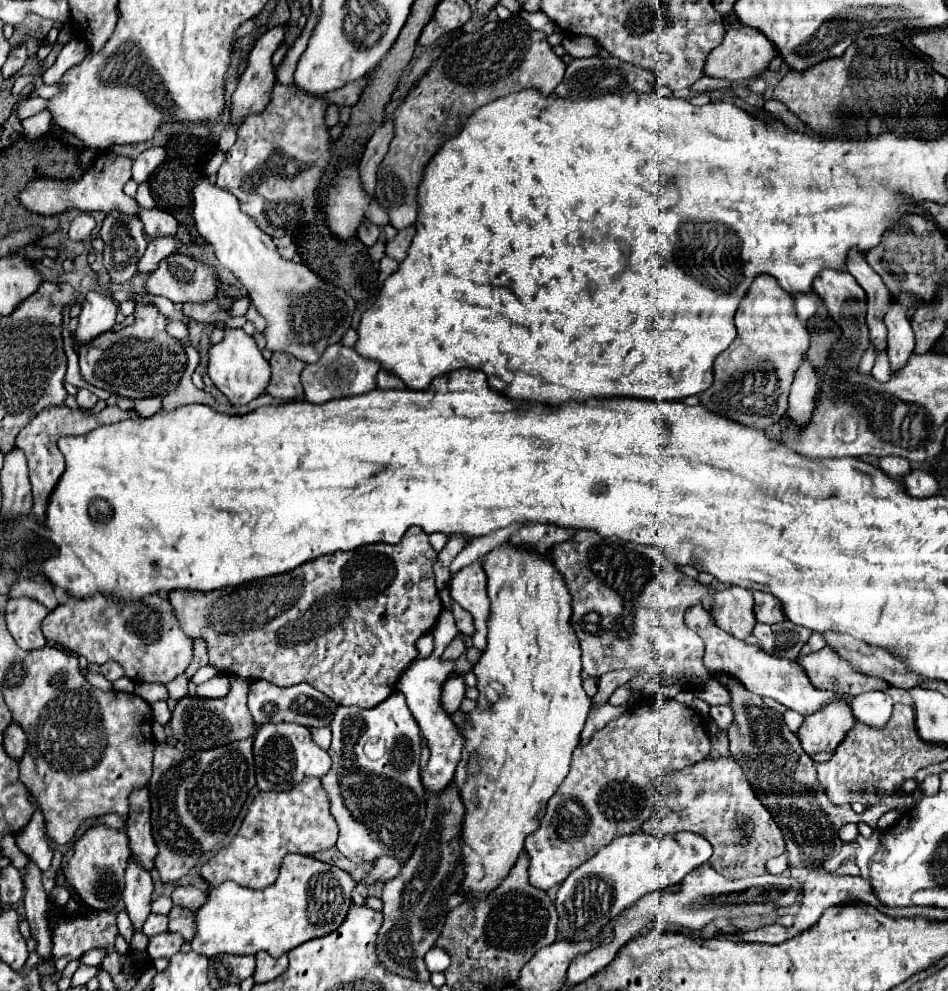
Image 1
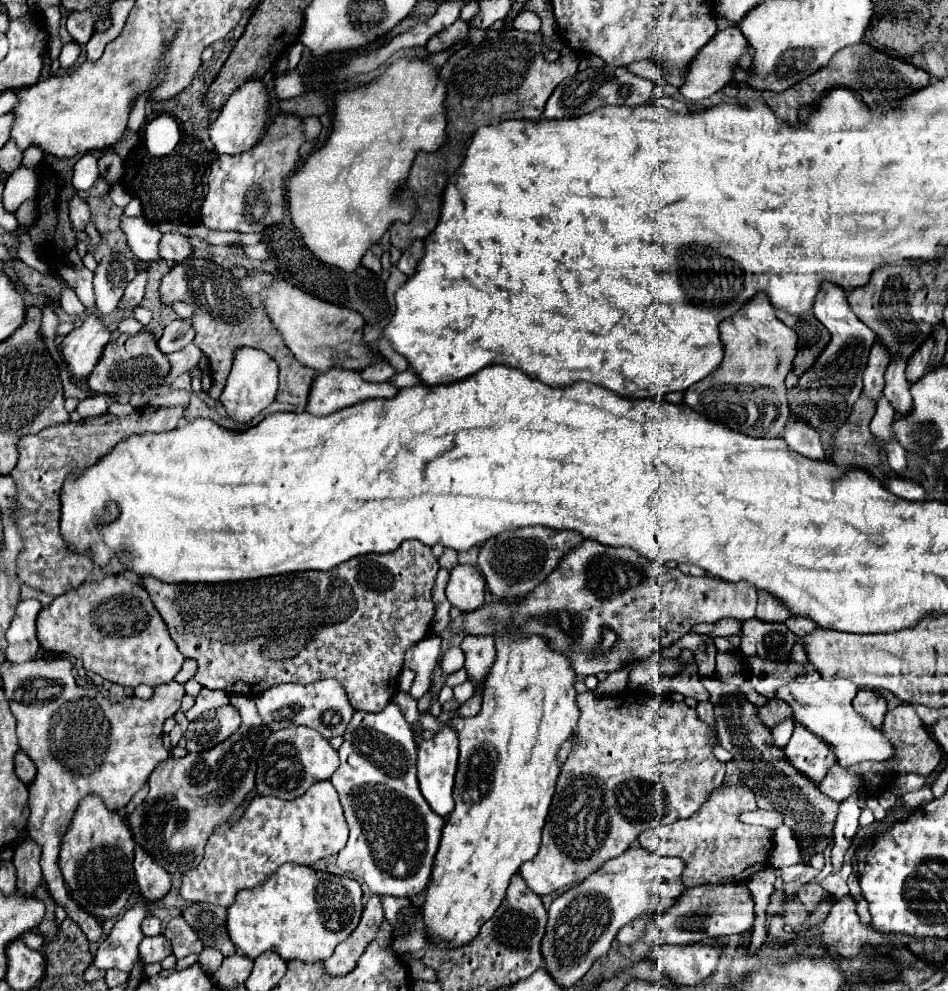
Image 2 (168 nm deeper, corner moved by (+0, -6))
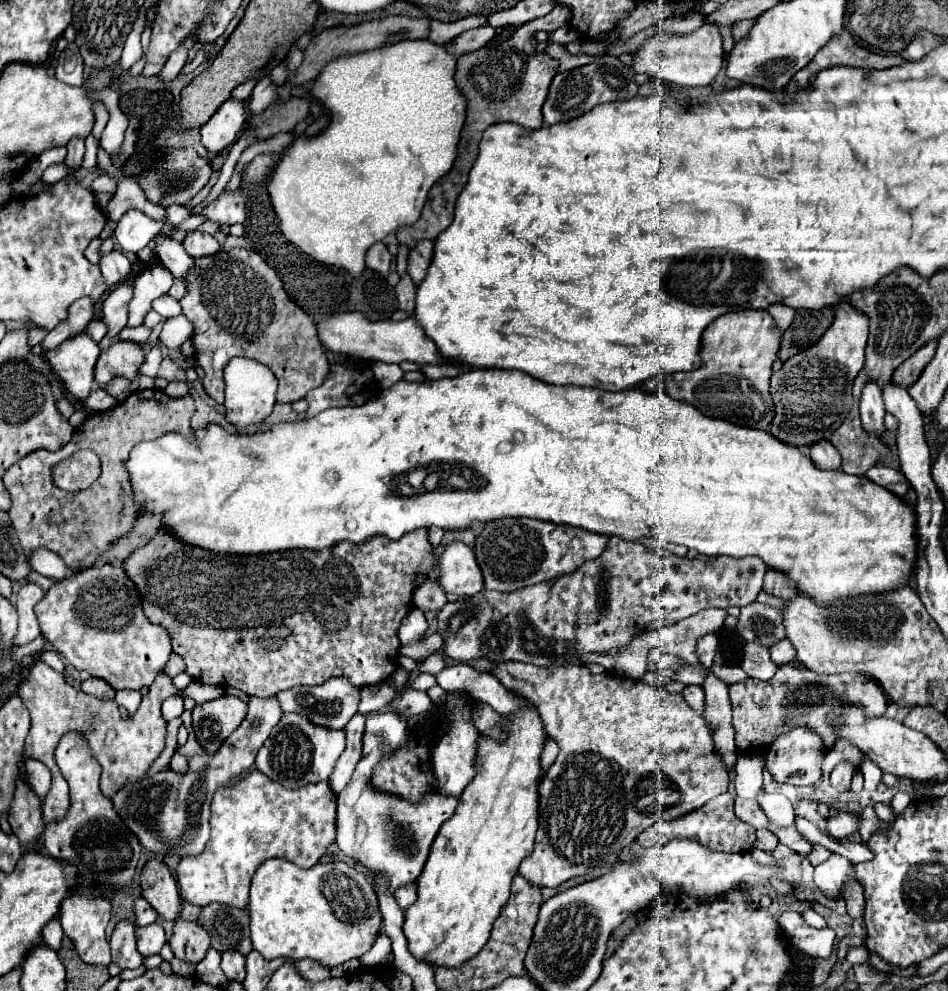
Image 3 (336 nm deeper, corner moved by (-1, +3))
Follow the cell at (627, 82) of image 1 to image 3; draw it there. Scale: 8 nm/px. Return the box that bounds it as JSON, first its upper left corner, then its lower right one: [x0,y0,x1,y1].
[542,55,638,125]

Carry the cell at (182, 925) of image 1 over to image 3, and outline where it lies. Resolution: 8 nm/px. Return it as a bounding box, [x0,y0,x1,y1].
[170,919,210,963]

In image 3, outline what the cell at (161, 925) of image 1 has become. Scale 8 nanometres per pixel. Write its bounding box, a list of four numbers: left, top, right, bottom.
[134,897,158,927]

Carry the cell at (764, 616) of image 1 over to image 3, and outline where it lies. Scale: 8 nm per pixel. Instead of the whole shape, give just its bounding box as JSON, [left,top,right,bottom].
[764,569,796,599]

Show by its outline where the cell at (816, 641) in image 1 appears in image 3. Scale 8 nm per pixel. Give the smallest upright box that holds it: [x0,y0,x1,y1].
[770,639,796,663]

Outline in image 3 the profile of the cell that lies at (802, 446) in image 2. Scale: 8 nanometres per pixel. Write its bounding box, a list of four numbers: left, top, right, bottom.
[806,441,840,469]

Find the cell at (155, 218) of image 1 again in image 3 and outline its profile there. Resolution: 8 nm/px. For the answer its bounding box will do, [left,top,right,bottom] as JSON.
[182,231,218,257]

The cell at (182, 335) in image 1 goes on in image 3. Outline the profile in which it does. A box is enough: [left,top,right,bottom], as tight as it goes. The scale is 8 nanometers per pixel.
[160,315,194,349]

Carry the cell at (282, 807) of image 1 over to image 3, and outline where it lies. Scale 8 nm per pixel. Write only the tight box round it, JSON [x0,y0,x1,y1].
[176,771,336,909]

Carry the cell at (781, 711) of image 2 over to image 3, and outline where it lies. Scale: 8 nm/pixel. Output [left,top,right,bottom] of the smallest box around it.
[730,665,888,751]

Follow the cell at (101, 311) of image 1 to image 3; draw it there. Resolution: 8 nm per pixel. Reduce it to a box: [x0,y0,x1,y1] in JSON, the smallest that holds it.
[46,333,100,399]

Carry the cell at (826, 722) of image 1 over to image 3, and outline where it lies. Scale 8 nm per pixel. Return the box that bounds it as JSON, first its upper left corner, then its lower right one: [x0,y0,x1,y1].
[766,727,828,785]

